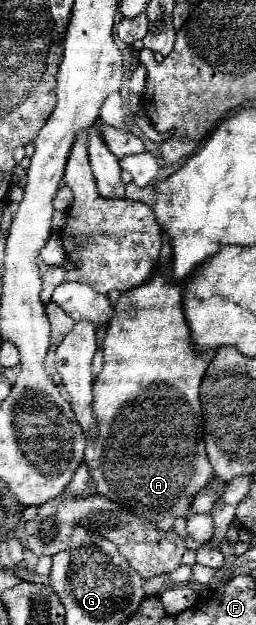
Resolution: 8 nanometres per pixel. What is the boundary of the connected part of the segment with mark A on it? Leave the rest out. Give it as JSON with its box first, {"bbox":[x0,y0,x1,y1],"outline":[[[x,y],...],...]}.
{"bbox":[83,267,215,532],"outline":[[[157,267],[145,285],[121,295],[103,341],[103,371],[93,385],[97,435],[91,437],[87,431],[83,433],[87,441],[85,463],[89,465],[97,493],[164,532],[173,527],[175,519],[187,515],[193,497],[213,479],[213,467],[203,441],[199,385],[215,351],[197,355],[197,351],[191,349],[189,327],[181,311],[181,287],[185,287],[185,283],[171,283],[171,279],[167,283],[161,267]]]}

